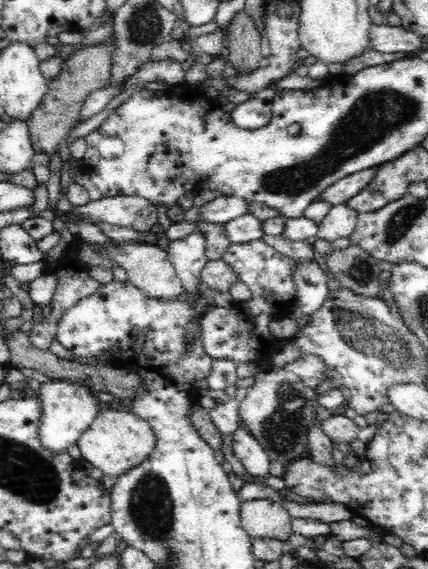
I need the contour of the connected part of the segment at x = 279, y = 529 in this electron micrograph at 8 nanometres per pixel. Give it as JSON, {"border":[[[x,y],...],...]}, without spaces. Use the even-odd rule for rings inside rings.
{"border":[[[270,499],[242,501],[240,518],[242,528],[252,538],[276,538],[287,544],[292,532],[292,516],[282,504]]]}

